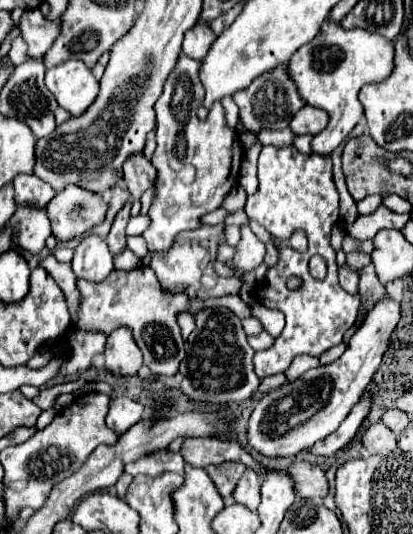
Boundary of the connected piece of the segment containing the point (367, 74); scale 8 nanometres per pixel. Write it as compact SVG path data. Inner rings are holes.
M324 20L320 32L312 42L300 46L288 62L288 76L296 84L298 94L310 106L328 112L328 126L312 138L312 150L316 154L330 154L342 144L350 130L364 116L364 108L358 100L358 90L368 82L380 82L392 72L394 44L384 36L366 30L344 30L340 24Z

